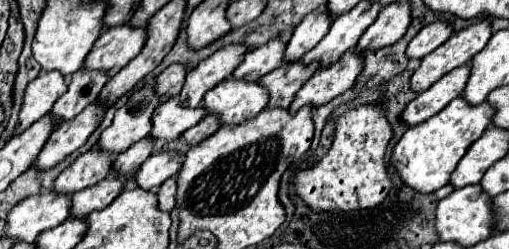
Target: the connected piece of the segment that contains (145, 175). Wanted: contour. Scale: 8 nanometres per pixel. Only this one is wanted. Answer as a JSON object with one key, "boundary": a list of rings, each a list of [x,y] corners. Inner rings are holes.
{"boundary":[[[162,151],[162,153],[150,155],[146,159],[146,163],[142,163],[142,167],[136,175],[136,183],[142,189],[156,191],[168,177],[172,177],[180,171],[182,157],[184,155],[178,151]]]}

